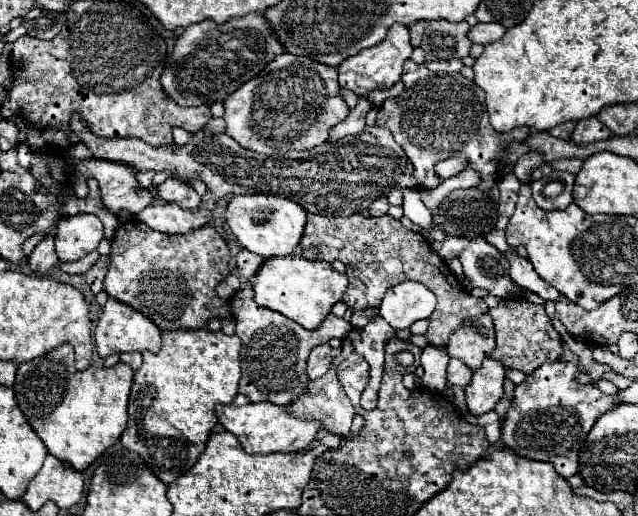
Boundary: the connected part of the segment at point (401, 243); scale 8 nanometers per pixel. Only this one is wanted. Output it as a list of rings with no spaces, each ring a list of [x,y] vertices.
[[[359,212],[347,218],[309,214],[305,234],[301,238],[301,248],[315,248],[319,260],[333,262],[335,258],[339,258],[347,264],[349,288],[343,294],[343,302],[353,310],[377,308],[385,292],[401,280],[417,280],[425,284],[437,296],[437,308],[427,318],[429,330],[425,332],[425,338],[435,348],[445,348],[449,334],[465,318],[481,316],[487,312],[485,300],[475,298],[461,288],[449,266],[445,266],[445,260],[441,260],[439,254],[429,248],[429,242],[419,232],[407,230],[399,220],[391,218],[389,214],[381,218],[365,218]]]

